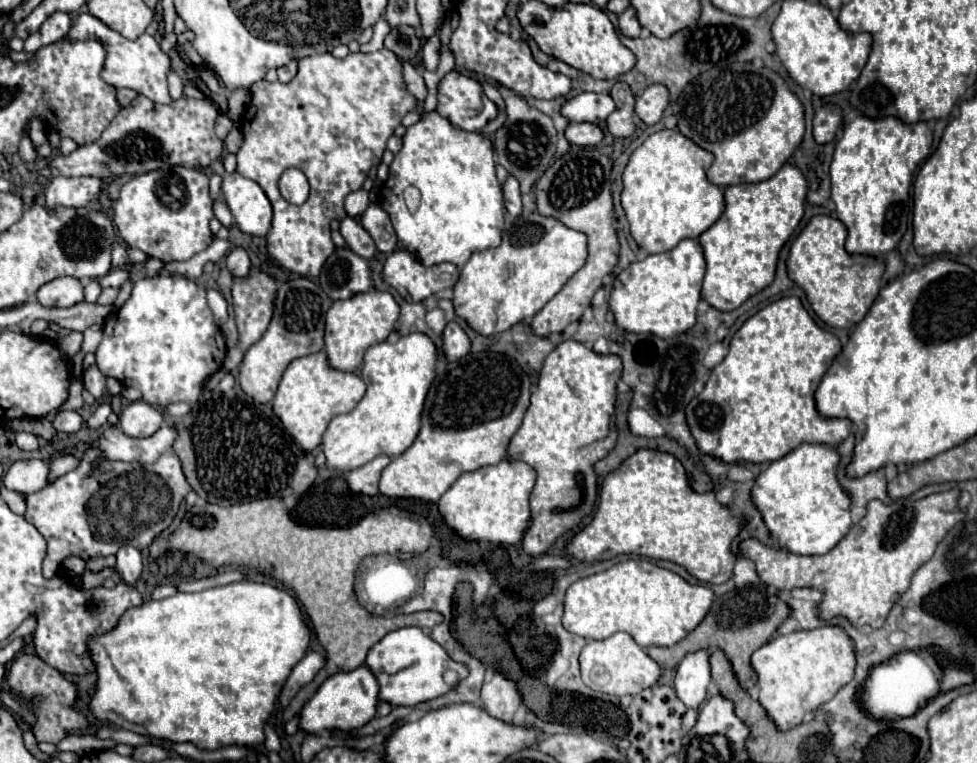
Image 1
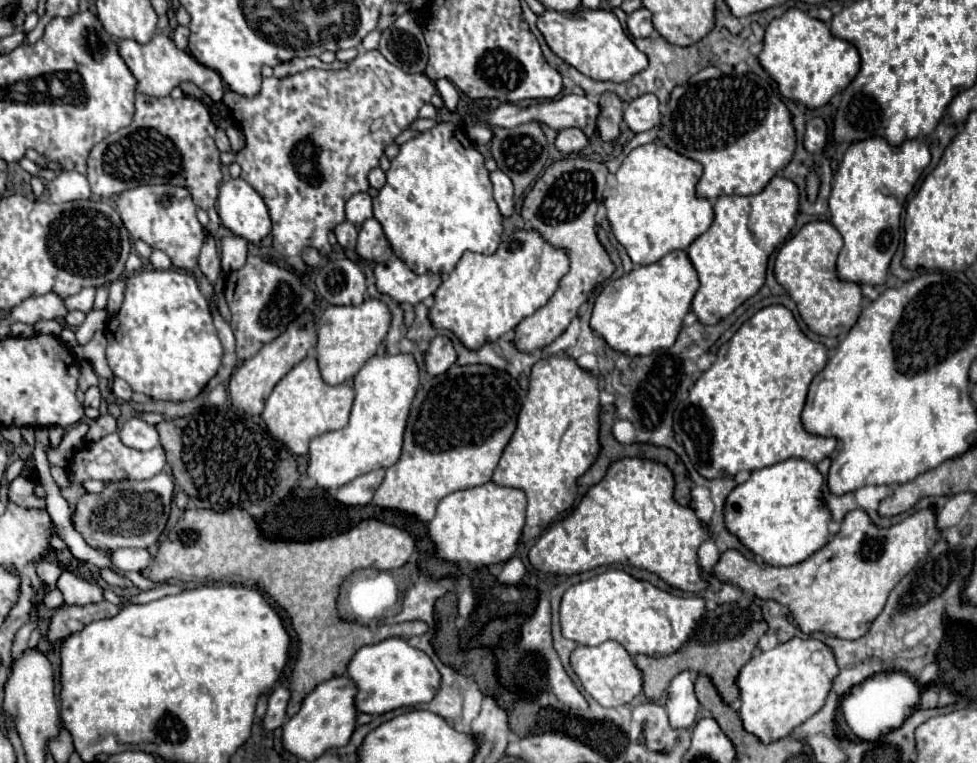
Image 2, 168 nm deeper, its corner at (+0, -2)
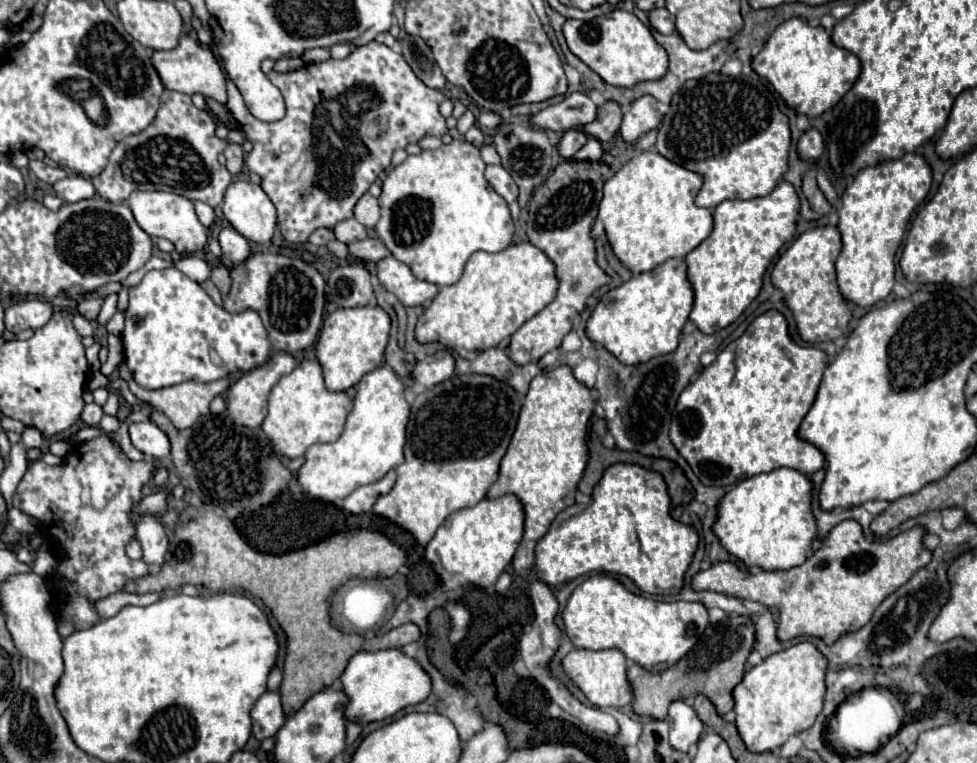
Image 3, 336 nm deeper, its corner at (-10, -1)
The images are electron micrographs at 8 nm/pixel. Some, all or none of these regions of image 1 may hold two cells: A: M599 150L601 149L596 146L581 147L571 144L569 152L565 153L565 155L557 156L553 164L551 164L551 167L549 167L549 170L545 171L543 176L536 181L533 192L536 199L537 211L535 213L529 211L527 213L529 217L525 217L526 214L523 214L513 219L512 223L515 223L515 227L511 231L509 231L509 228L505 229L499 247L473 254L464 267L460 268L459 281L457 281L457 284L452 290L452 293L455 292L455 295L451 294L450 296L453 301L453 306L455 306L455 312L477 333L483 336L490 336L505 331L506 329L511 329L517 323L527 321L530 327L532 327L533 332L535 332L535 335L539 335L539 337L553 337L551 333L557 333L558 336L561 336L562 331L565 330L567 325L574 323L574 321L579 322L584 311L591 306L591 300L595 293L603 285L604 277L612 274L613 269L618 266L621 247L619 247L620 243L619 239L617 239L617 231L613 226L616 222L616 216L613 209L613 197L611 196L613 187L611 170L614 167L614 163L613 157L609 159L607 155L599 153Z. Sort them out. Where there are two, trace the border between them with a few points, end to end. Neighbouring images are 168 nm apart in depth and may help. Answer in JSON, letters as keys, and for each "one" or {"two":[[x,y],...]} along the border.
{"A":{"two":[[537,209],[580,230],[587,239],[587,255],[584,265],[527,321]]}}

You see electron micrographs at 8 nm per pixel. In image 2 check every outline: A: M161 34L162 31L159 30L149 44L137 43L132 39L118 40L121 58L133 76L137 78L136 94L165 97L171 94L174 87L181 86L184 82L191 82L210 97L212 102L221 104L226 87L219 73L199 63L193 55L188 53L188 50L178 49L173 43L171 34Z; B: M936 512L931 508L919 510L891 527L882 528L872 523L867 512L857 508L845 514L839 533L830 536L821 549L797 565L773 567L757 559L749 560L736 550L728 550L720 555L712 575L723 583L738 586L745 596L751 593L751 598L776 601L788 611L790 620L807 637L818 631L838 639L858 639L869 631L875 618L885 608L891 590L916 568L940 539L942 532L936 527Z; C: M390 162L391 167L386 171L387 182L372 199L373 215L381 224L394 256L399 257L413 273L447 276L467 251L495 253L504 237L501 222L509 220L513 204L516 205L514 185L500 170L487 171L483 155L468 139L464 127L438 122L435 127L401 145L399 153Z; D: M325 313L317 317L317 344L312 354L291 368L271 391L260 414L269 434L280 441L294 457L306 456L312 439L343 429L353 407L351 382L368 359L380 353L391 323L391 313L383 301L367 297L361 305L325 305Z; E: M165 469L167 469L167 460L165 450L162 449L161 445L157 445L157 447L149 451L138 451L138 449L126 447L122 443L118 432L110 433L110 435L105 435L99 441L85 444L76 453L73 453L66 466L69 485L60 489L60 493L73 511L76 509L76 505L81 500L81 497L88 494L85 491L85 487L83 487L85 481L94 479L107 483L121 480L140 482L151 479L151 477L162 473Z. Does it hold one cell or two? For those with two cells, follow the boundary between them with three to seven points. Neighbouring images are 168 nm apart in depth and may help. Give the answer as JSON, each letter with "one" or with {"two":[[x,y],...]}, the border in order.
{"A":"one","B":"one","C":{"two":[[490,173],[488,176],[492,185],[492,197],[505,220]]},"D":{"two":[[313,353],[315,354],[319,374],[328,384],[350,383]]},"E":"one"}

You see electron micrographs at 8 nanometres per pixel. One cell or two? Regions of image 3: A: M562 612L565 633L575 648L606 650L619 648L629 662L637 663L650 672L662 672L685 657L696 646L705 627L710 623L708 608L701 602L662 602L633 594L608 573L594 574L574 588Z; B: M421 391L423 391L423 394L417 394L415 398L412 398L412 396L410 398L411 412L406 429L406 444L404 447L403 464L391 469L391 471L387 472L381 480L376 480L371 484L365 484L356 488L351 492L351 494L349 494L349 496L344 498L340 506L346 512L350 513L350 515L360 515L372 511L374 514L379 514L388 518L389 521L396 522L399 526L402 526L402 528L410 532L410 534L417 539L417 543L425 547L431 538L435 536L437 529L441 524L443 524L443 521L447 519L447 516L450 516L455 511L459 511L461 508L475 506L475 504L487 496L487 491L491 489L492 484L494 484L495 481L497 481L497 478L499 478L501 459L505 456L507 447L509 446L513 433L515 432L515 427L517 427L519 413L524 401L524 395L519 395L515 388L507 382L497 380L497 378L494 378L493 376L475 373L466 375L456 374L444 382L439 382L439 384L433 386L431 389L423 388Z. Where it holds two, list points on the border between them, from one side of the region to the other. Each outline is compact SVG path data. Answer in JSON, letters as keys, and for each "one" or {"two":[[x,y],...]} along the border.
{"A":"one","B":{"two":[[394,469],[394,484],[387,493],[383,493],[374,502],[372,510]]}}

